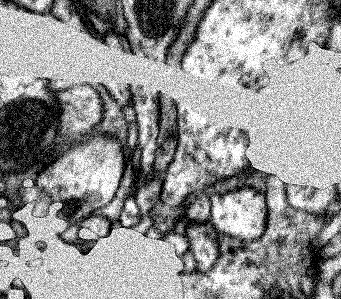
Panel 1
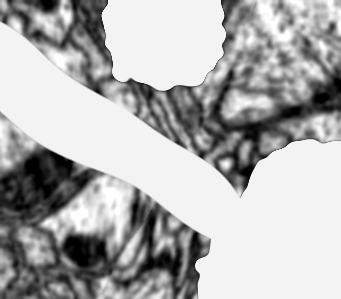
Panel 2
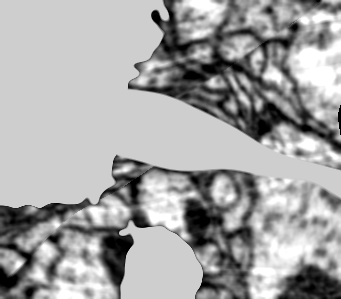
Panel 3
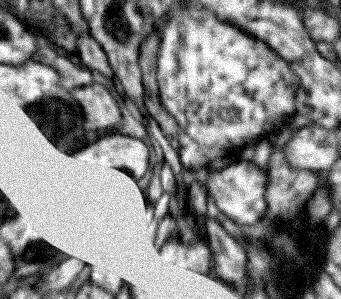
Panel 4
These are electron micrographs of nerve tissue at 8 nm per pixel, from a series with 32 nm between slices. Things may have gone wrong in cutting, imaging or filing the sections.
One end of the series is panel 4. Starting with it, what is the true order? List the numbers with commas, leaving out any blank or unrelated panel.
4, 2, 3, 1

